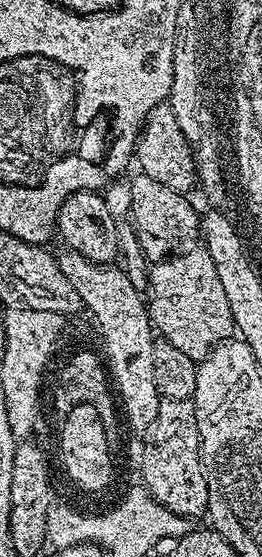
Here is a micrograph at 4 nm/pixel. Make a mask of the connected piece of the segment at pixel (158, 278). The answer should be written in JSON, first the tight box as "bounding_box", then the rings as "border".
{"bounding_box":[147,246,235,362],"border":[[[203,246],[190,247],[148,269],[147,307],[156,335],[198,362],[207,359],[221,341],[235,332],[231,302],[227,302],[219,270],[215,270],[215,262]]]}

